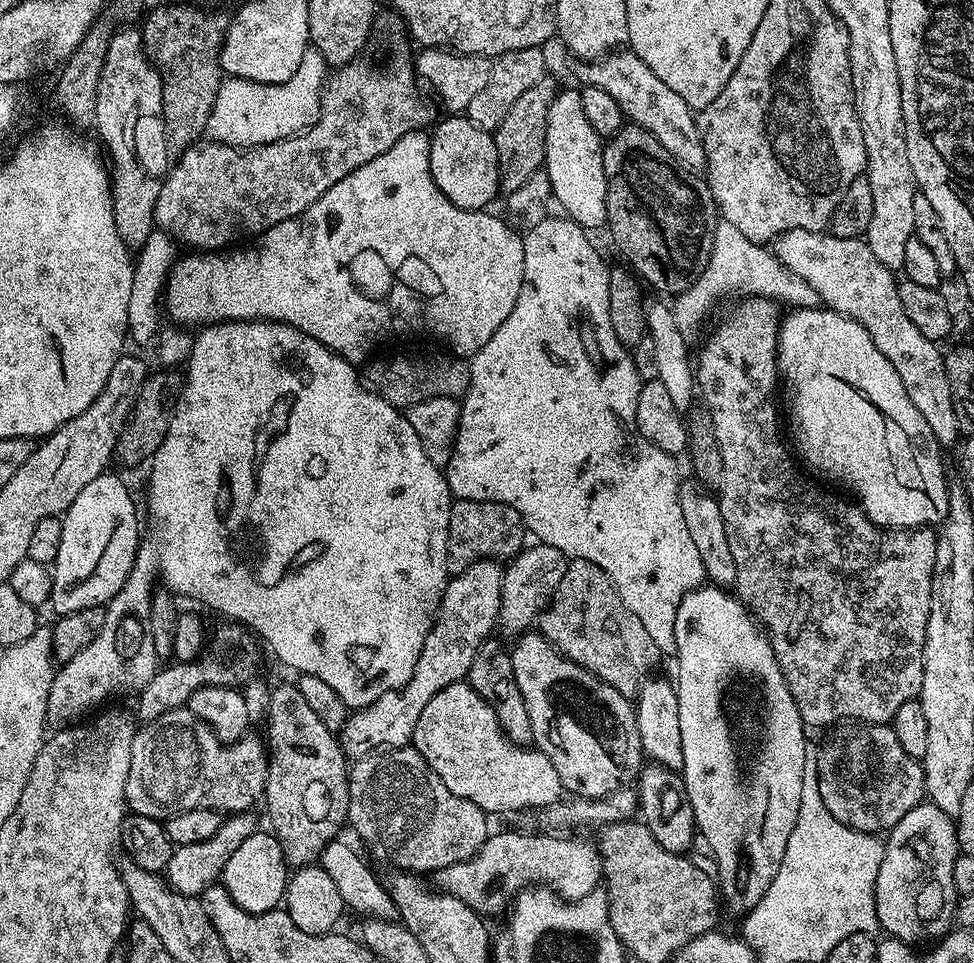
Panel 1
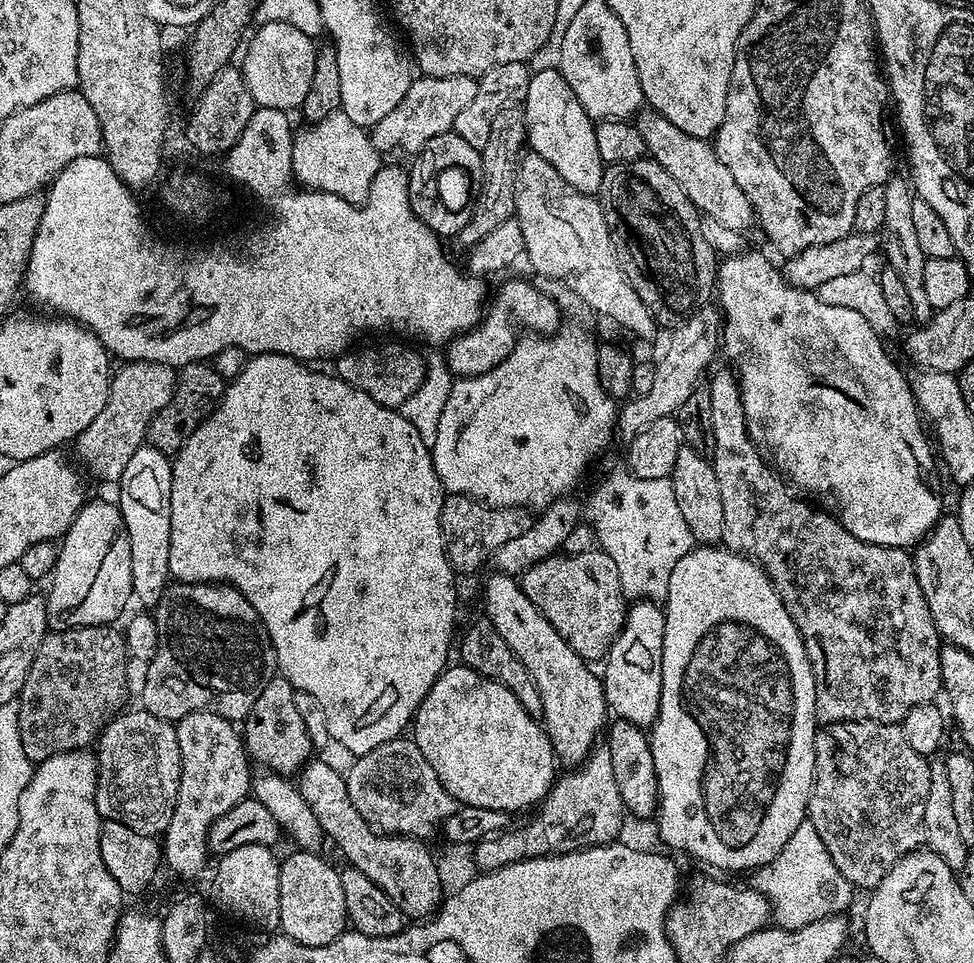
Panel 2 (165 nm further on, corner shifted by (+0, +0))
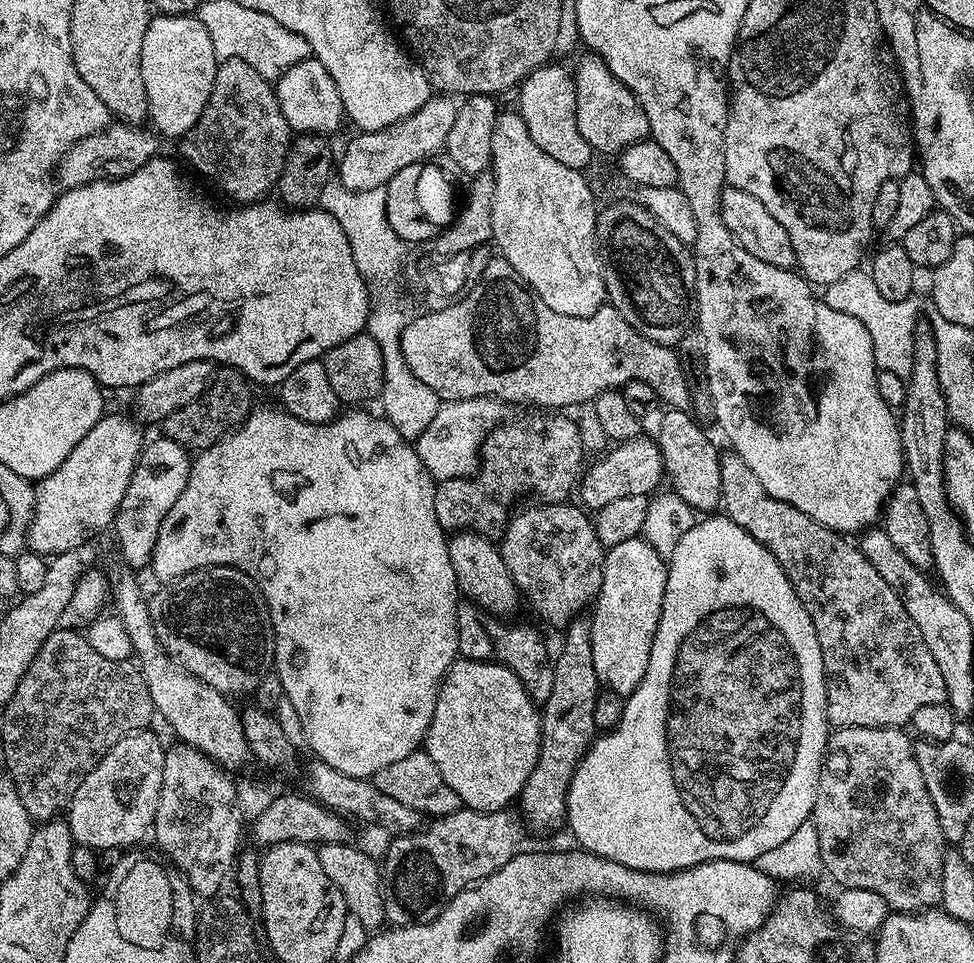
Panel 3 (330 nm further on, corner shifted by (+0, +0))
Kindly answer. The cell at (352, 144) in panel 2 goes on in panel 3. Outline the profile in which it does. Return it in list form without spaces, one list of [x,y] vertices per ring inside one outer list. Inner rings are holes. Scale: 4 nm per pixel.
[[[330,182],[322,190],[319,207],[329,212],[338,222],[338,226],[342,226],[350,242],[350,250],[354,254],[354,262],[358,266],[360,276],[368,286],[370,311],[366,331],[370,338],[374,338],[374,342],[378,342],[384,363],[382,415],[394,426],[394,430],[398,430],[398,434],[402,434],[402,438],[415,442],[424,433],[426,426],[434,422],[434,414],[438,414],[442,401],[438,394],[434,394],[434,390],[430,390],[430,386],[426,386],[426,382],[418,382],[418,378],[414,378],[402,354],[400,339],[404,333],[406,315],[404,316],[404,308],[399,300],[390,296],[387,291],[395,282],[396,275],[399,274],[400,267],[404,264],[406,244],[388,221],[387,193],[388,189],[384,186],[374,190],[351,192],[338,182]]]

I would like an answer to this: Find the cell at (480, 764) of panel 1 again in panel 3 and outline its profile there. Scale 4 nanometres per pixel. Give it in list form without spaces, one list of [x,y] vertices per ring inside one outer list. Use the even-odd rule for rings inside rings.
[[[457,659],[440,684],[434,718],[424,738],[423,751],[446,778],[446,786],[458,794],[461,805],[475,812],[499,812],[517,799],[534,770],[540,753],[540,717],[537,705],[528,697],[522,682],[506,666],[487,660]]]

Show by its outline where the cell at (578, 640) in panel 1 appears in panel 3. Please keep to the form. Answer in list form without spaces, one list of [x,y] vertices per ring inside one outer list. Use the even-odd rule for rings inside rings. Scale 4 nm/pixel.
[[[532,502],[529,508],[513,511],[504,527],[504,535],[499,537],[498,547],[510,570],[512,581],[521,597],[542,619],[556,628],[564,628],[580,611],[587,609],[595,601],[602,586],[605,546],[596,536],[595,526],[589,513],[575,503],[546,504]]]

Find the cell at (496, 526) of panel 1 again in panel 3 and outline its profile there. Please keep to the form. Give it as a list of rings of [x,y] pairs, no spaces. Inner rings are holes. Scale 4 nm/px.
[[[548,410],[542,416],[520,416],[517,420],[511,418],[505,419],[498,425],[493,432],[488,433],[488,437],[484,439],[484,447],[480,450],[480,467],[472,473],[471,476],[463,476],[462,478],[454,478],[453,480],[441,480],[437,483],[436,493],[434,494],[434,514],[438,514],[438,522],[443,526],[445,533],[455,534],[457,532],[476,532],[479,536],[487,536],[489,538],[499,538],[504,535],[504,527],[508,525],[508,518],[513,511],[515,502],[519,496],[524,496],[527,492],[533,492],[537,501],[546,504],[563,504],[569,499],[568,496],[573,495],[574,489],[577,487],[578,481],[582,476],[582,467],[580,463],[584,460],[584,440],[580,437],[580,428],[571,420],[571,415],[561,414],[556,410]]]

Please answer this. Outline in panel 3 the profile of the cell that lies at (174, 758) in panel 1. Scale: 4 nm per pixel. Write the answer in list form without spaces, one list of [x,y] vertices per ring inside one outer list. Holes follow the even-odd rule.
[[[152,730],[131,732],[102,757],[86,778],[82,778],[82,786],[78,786],[66,809],[66,823],[77,845],[95,850],[124,850],[139,845],[136,843],[153,831],[162,790],[165,751],[166,744]]]

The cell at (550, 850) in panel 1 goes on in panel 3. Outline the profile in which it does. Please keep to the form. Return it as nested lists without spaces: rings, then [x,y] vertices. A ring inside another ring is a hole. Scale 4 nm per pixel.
[[[584,638],[581,644],[562,645],[560,653],[555,653],[554,656],[554,690],[550,690],[550,698],[546,698],[542,706],[538,762],[530,778],[526,778],[526,786],[518,797],[522,819],[531,831],[533,828],[536,832],[552,832],[559,824],[565,823],[568,814],[568,787],[576,773],[576,765],[598,732],[594,726],[597,691],[591,639]]]

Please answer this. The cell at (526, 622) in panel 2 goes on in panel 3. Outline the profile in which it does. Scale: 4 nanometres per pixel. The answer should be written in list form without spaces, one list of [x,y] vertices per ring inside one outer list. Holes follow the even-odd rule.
[[[457,532],[448,541],[448,553],[461,597],[477,604],[485,612],[491,612],[493,616],[501,618],[511,617],[511,612],[522,604],[520,591],[512,581],[510,570],[506,570],[506,562],[499,547],[489,537],[479,536],[476,532]]]

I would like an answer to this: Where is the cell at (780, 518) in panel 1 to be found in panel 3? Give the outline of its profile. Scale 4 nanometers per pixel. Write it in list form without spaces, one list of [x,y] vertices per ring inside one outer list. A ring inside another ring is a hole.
[[[735,454],[720,457],[722,470],[722,494],[720,503],[723,515],[729,516],[746,534],[750,534],[782,566],[786,578],[794,586],[800,601],[806,606],[818,634],[818,646],[824,659],[824,674],[828,681],[828,722],[833,729],[838,728],[898,728],[907,725],[914,710],[930,706],[934,702],[945,703],[948,699],[946,682],[930,646],[922,642],[922,633],[914,626],[914,618],[906,614],[906,606],[898,594],[874,570],[874,566],[851,539],[830,530],[814,518],[802,514],[794,506],[766,494],[762,482],[754,478],[754,470],[742,462]]]

